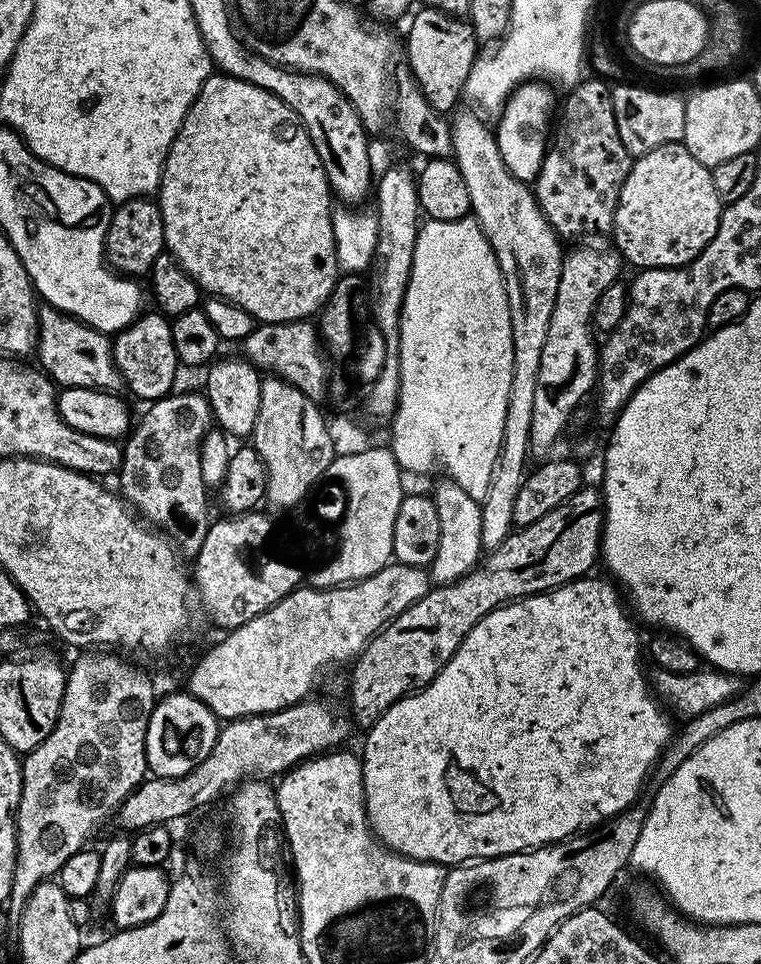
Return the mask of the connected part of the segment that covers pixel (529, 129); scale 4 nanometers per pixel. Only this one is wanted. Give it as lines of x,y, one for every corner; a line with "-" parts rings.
525,82
520,84
513,90
506,103
504,103
504,107
499,113
499,116
501,115
500,121
497,122
496,126
494,125
494,133
502,162
505,163
506,170
518,180
532,182
535,181
536,175
540,173
540,167
544,161
544,154
547,152
550,143
550,129
554,124
551,90
553,91
544,82

